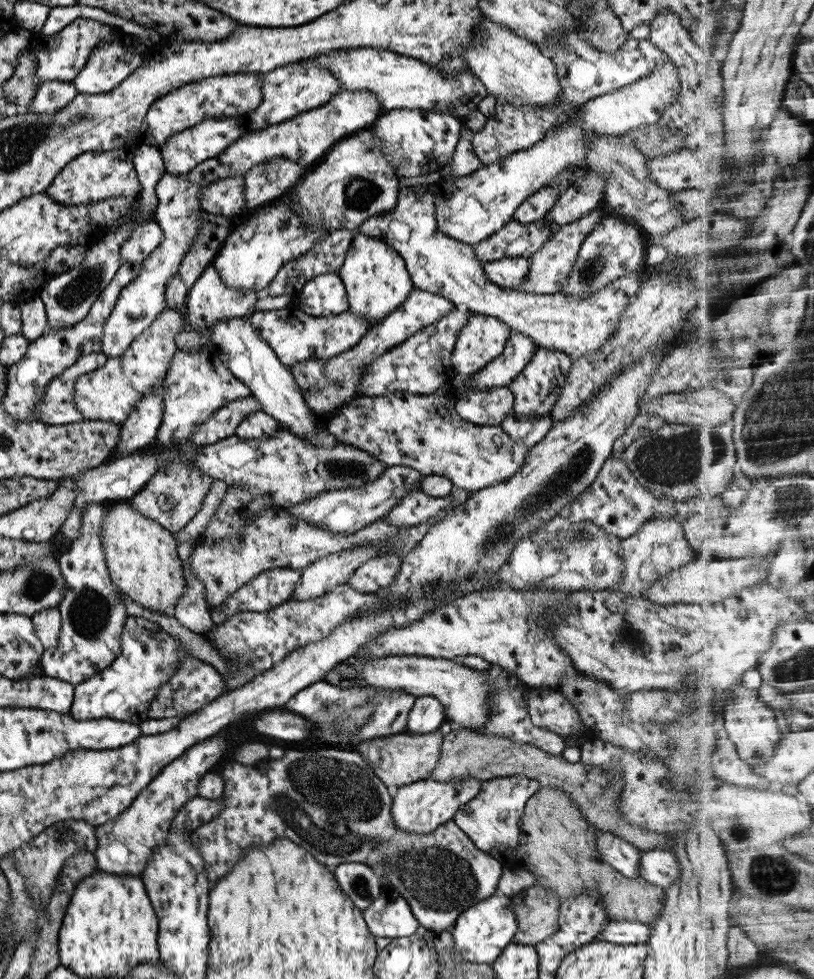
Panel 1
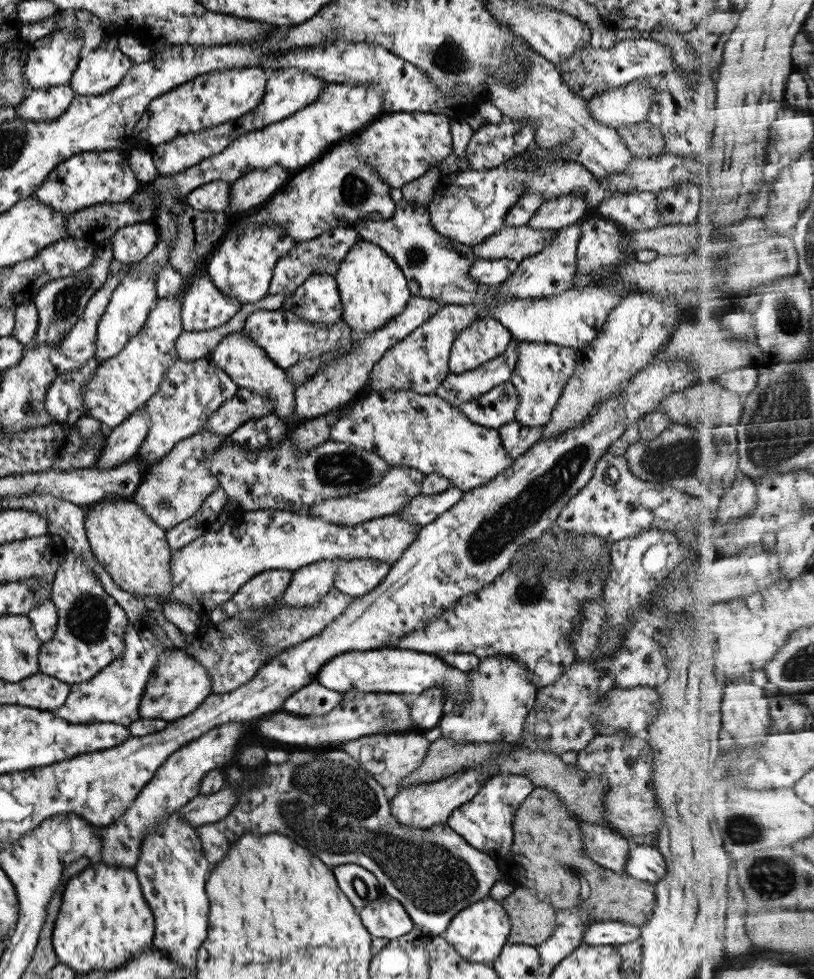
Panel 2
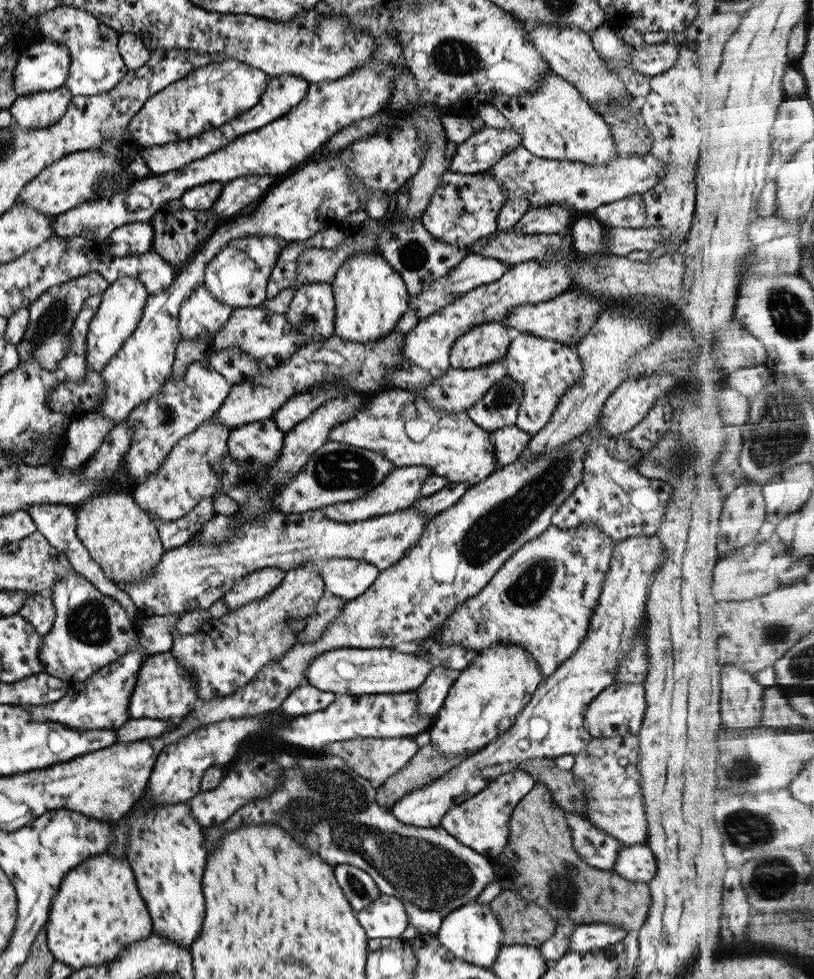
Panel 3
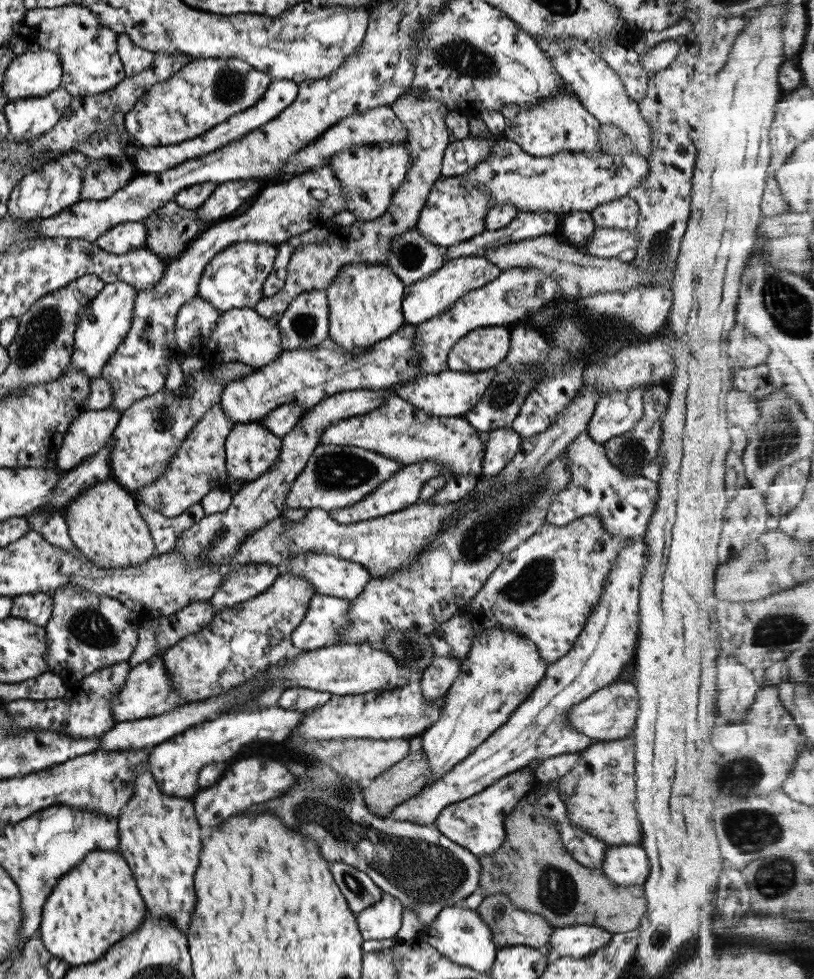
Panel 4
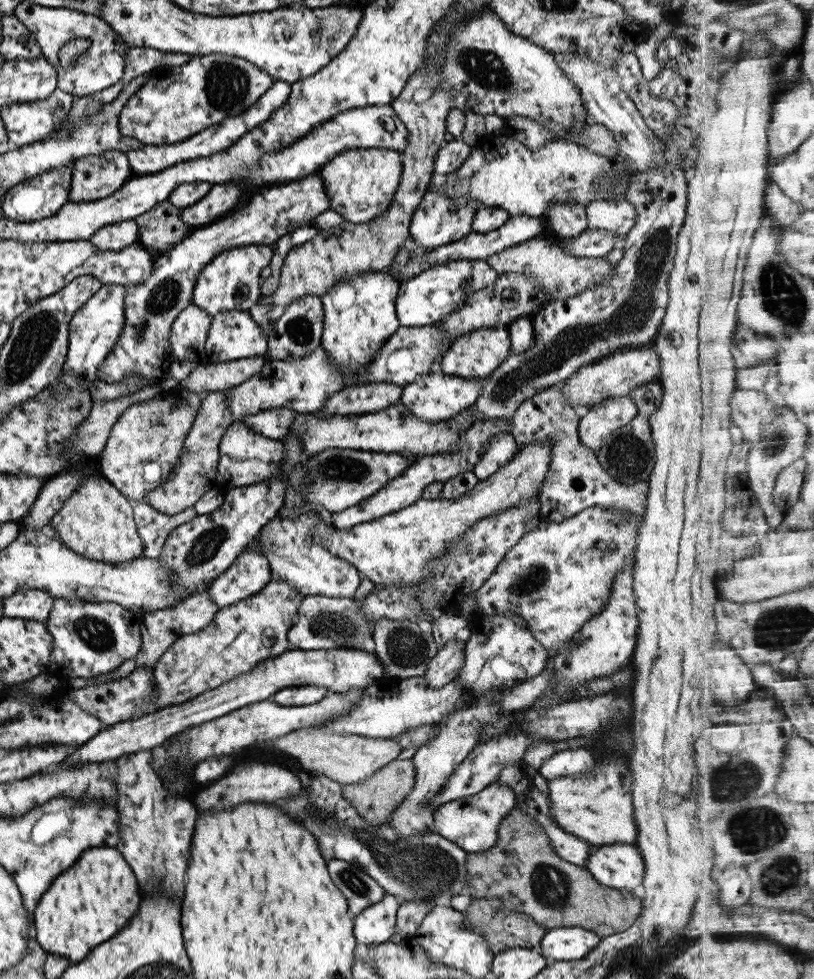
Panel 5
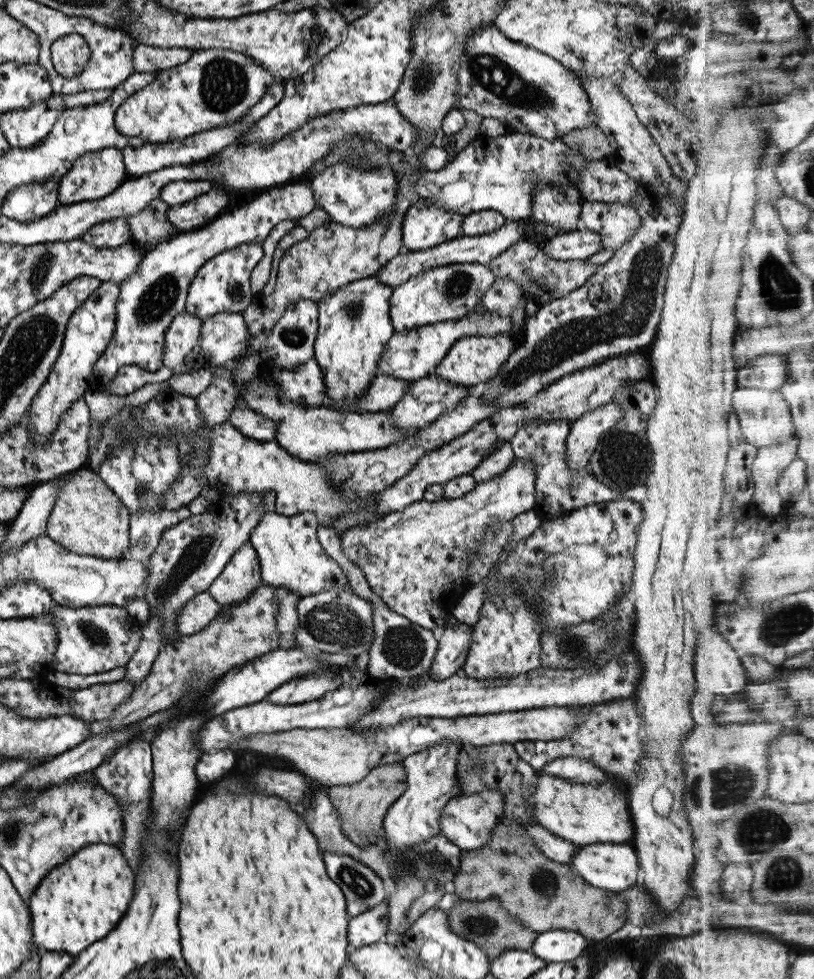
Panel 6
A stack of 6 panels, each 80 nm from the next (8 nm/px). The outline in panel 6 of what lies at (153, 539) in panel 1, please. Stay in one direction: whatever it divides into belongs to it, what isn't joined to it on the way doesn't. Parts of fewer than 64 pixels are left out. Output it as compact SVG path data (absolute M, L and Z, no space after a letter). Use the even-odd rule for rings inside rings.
M86 467L75 469L57 477L59 492L52 504L44 526L44 534L65 550L81 556L94 556L98 559L121 559L129 548L128 522L130 514L125 505L111 492L94 471Z

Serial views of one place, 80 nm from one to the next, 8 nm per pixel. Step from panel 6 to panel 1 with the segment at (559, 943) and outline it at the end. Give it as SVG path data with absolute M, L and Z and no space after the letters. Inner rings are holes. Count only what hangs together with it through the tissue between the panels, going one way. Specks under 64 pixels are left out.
M609 921L595 940L611 944L644 944L649 936L647 924L635 921Z

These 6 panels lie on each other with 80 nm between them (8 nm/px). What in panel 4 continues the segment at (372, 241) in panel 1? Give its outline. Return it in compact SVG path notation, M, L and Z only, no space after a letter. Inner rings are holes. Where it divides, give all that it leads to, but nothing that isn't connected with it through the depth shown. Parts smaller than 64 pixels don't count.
M345 264L336 280L324 290L328 308L327 338L351 355L384 340L404 325L400 305L404 287L386 264Z

